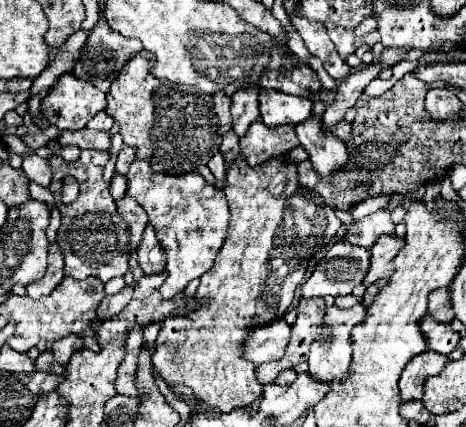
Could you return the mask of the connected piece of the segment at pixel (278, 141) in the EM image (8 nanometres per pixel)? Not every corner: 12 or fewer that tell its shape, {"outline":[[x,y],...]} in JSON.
{"outline":[[251,123],[239,139],[249,165],[299,145],[293,125]]}

